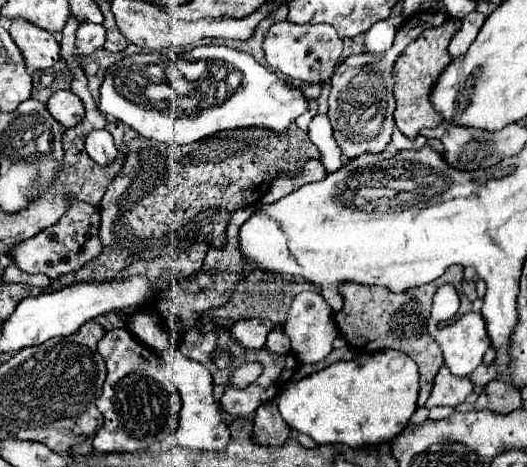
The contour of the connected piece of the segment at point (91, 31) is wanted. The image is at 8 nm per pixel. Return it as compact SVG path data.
M82 23L76 31L76 55L90 55L94 49L102 47L106 41L106 29L96 23Z

